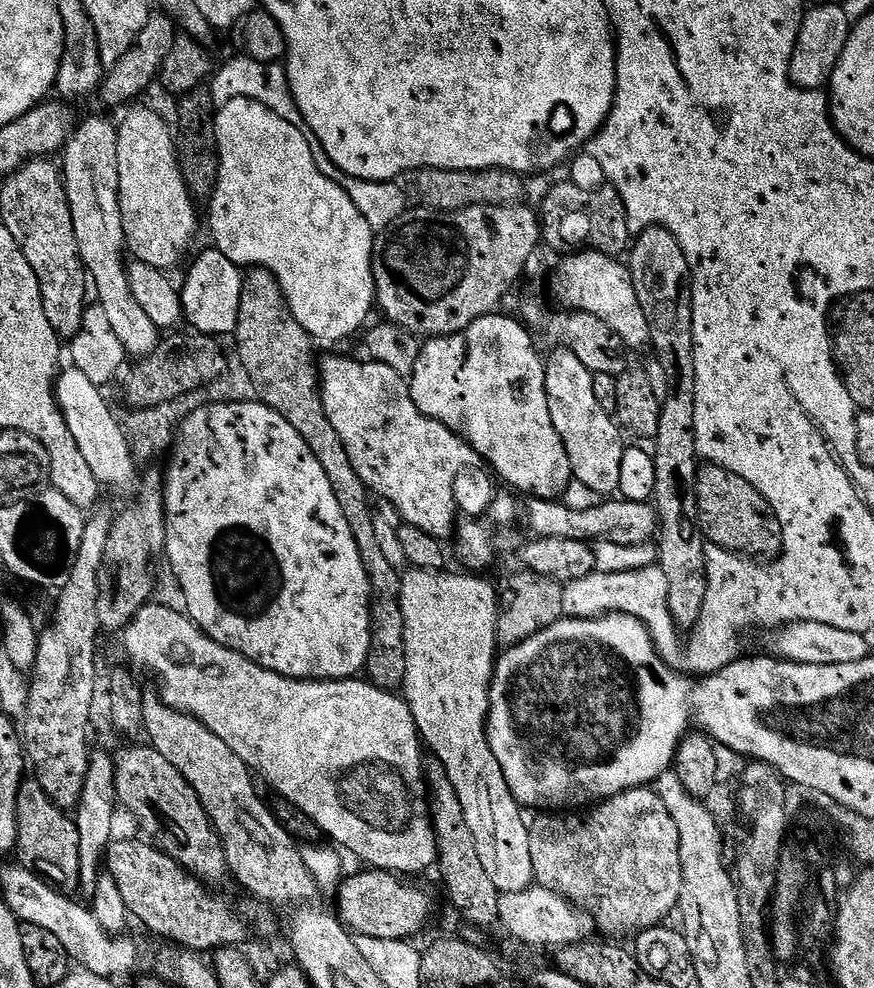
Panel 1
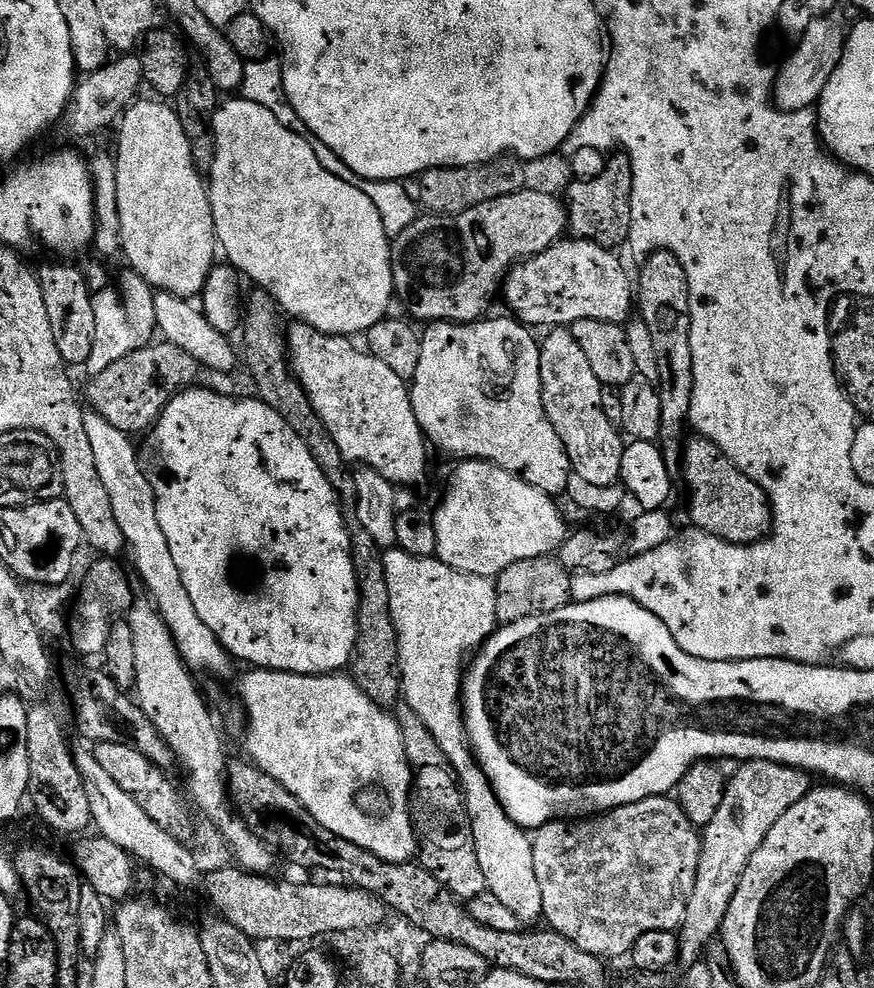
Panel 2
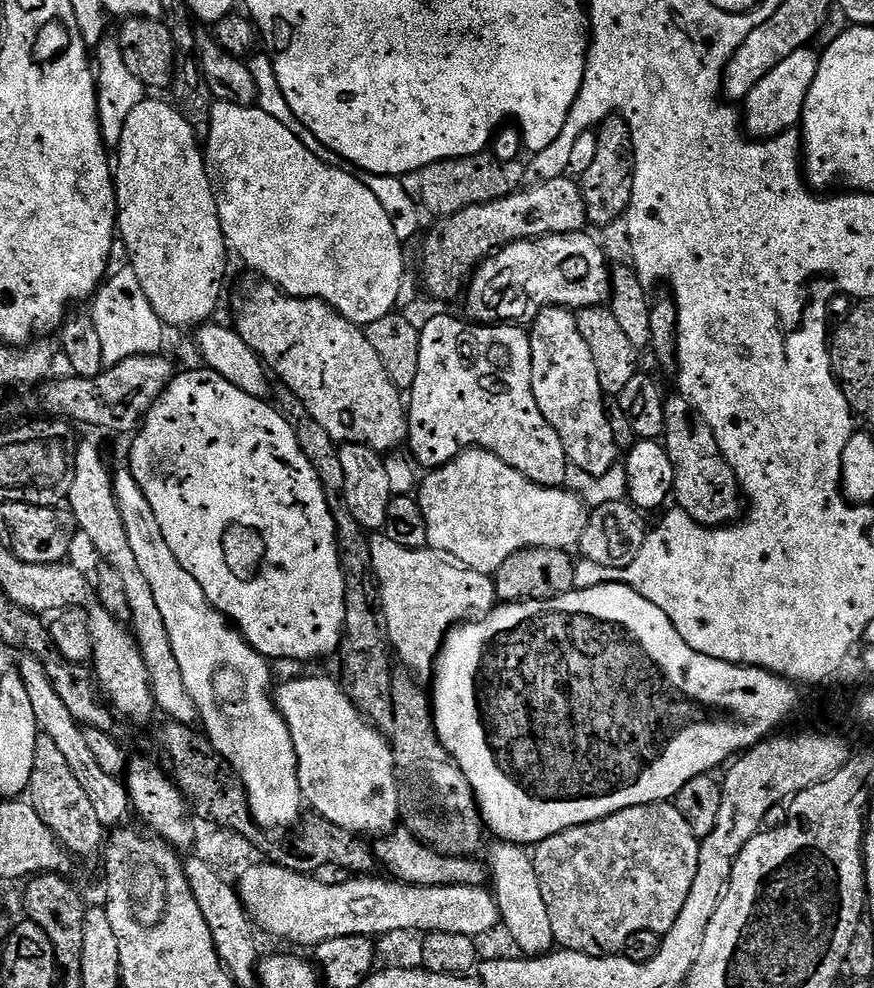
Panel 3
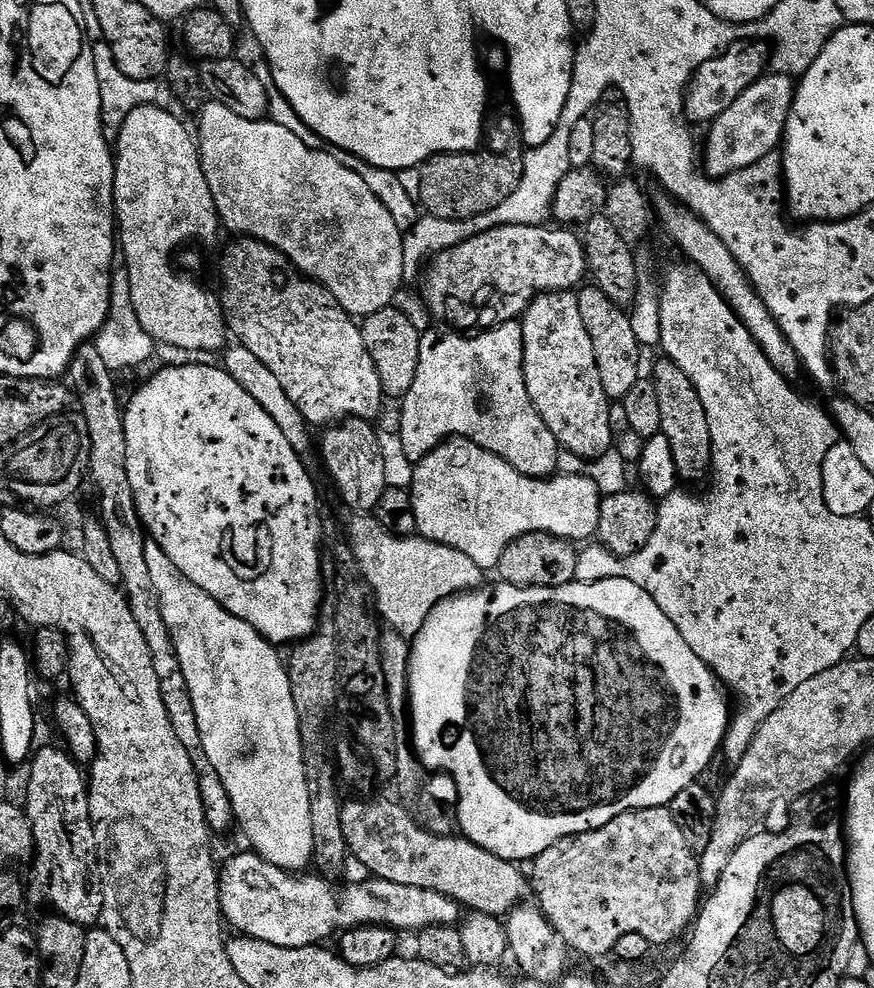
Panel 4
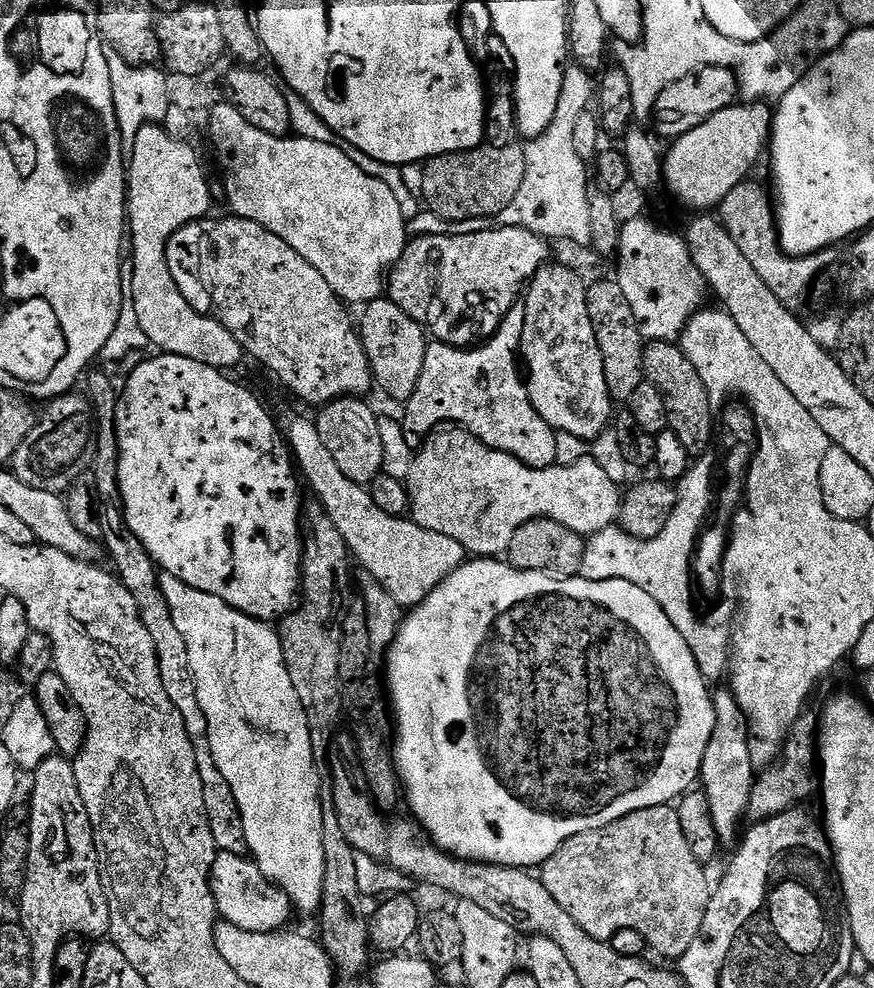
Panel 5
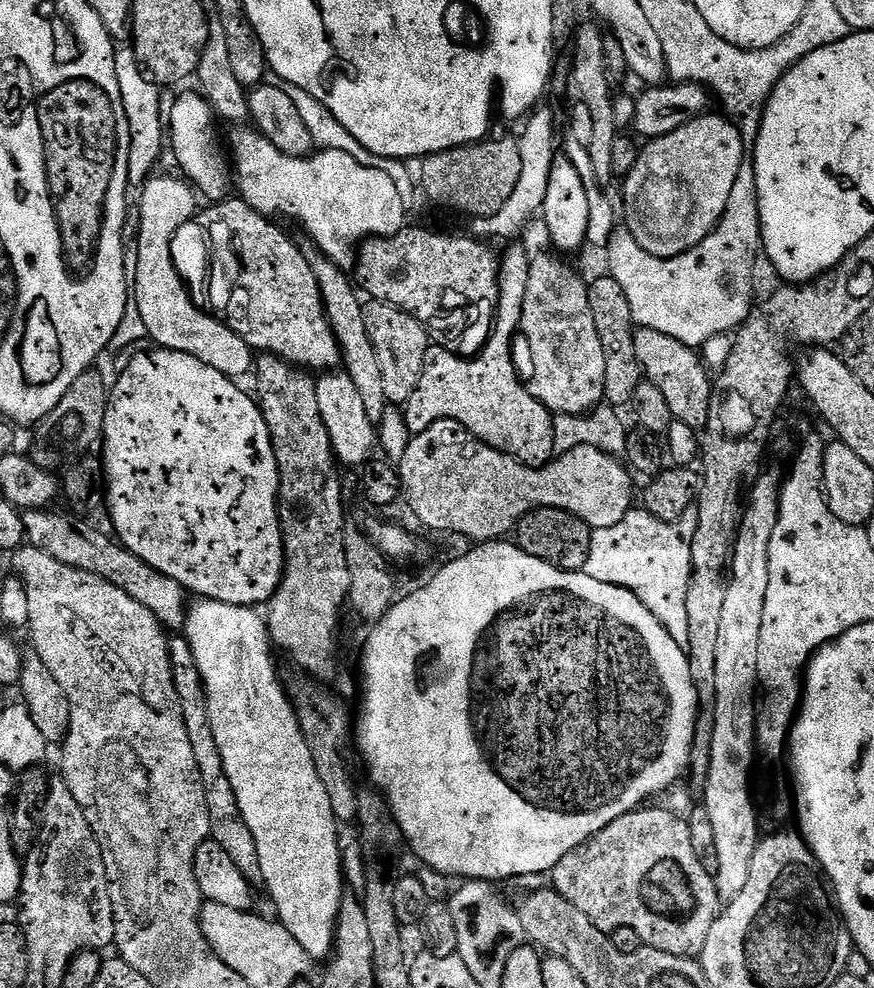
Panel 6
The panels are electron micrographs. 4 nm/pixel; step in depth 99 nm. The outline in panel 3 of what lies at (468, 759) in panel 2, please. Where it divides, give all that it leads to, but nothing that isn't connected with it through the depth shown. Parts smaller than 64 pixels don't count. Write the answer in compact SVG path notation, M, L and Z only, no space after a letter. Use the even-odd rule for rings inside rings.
M383 534L373 535L371 541L370 554L380 593L379 605L392 651L413 676L431 677L448 633L457 624L472 617L479 618L497 607L496 581L492 576L465 568L429 547L406 550L406 546L390 542L390 538ZM507 842L493 843L492 848L492 868L490 864L490 888L496 897L496 905L500 911L503 931L508 931L508 936L521 948L523 955L528 958L546 956L553 951L556 939L554 930L550 926L550 914L546 910L546 901L542 899L542 890L538 886L536 877L536 866L531 855L528 856L523 847L519 844L509 844Z

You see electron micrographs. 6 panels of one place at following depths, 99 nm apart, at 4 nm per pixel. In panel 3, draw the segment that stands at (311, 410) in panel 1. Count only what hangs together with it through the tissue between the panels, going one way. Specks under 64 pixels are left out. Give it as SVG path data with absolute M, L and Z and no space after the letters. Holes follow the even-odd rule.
M283 386L277 387L274 392L274 398L275 396L274 407L277 412L282 414L282 418L286 418L290 430L294 430L294 438L298 438L298 446L302 446L302 454L306 454L310 466L314 466L314 474L318 474L318 478L322 482L324 492L328 496L330 514L334 518L336 541L340 547L340 565L342 566L342 574L346 578L346 622L344 623L344 636L340 640L340 651L338 653L340 672L344 675L344 680L342 679L344 693L348 695L350 702L354 702L354 706L362 713L365 720L372 727L380 729L385 734L391 733L394 726L394 698L392 697L394 653L392 651L392 644L388 641L388 629L384 626L384 617L379 605L380 593L376 583L376 572L372 568L372 555L370 554L372 541L369 533L358 524L357 519L350 512L349 503L344 493L346 490L346 479L342 472L339 458L340 449L337 441L332 440L330 434L326 434L326 430L322 430L322 426L318 426L318 422L314 422L310 410L306 410L306 406L302 406L300 399L289 388Z

